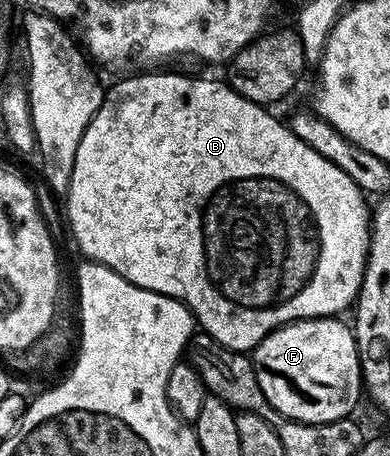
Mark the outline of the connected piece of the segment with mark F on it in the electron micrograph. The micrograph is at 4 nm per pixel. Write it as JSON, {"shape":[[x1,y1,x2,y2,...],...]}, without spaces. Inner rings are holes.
{"shape":[[312,317,309,321,292,321,275,329,253,350,257,371,257,383,265,391,265,399,281,415,294,421,320,425,330,421,350,418,359,401,363,386,363,372,359,370,359,352,355,346,355,335,350,324,335,317]]}

